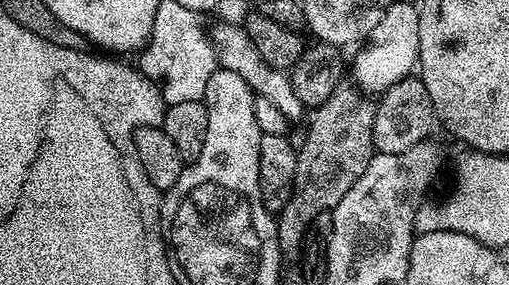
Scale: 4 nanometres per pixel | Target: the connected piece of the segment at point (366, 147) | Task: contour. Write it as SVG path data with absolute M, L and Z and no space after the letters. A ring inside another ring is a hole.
M342 81L334 89L334 93L330 93L330 97L322 101L322 105L311 108L306 119L308 140L305 141L304 148L299 148L296 156L292 196L276 219L280 253L285 260L299 257L308 226L324 210L325 214L335 207L339 199L346 197L346 189L350 189L350 185L354 185L354 181L358 181L358 177L366 173L366 165L370 165L374 154L372 125L376 112L376 103L368 99L371 98L359 87Z

